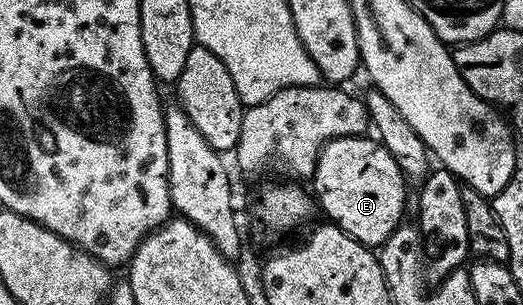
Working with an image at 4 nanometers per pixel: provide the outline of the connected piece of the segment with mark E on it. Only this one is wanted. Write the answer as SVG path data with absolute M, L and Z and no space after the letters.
M360 135L357 137L338 137L333 139L321 151L317 159L317 167L313 178L313 197L318 208L330 224L336 225L341 231L345 231L353 239L357 239L368 247L378 247L393 235L395 228L404 220L403 204L407 201L407 189L403 172L393 163L393 155L385 151L385 147L378 140L370 136Z

